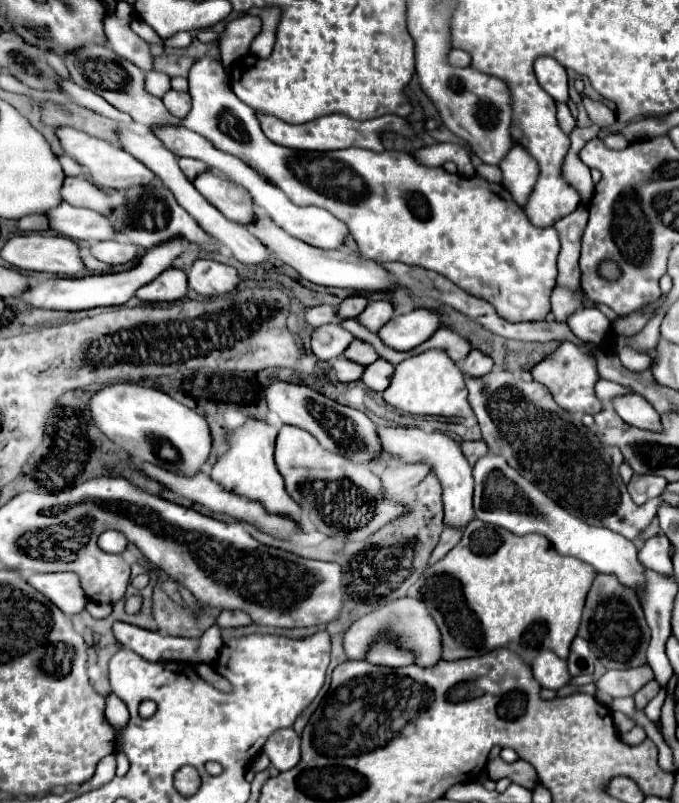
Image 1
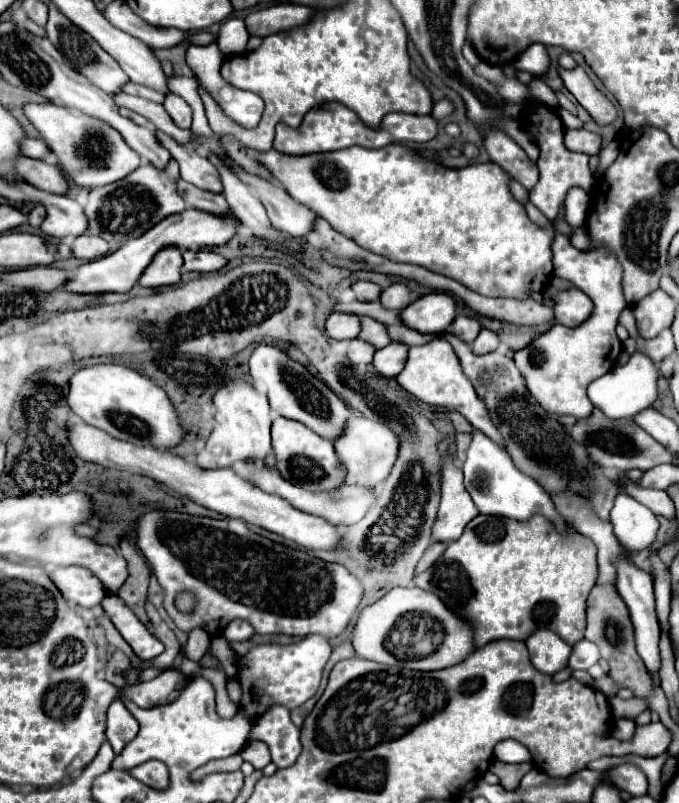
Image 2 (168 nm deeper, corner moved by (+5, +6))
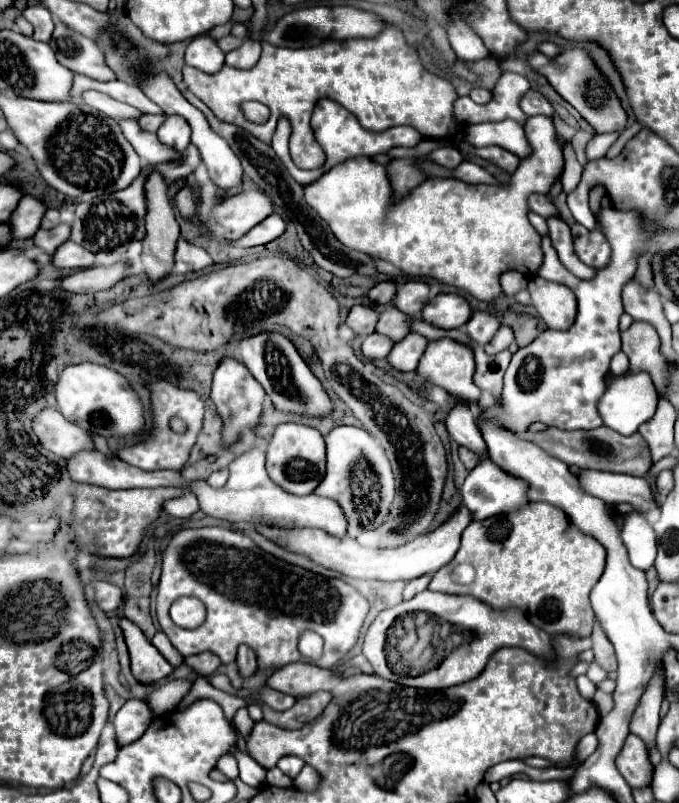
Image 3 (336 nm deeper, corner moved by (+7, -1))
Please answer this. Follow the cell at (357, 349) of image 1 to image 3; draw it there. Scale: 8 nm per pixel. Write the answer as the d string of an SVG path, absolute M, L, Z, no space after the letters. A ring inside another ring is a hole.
M393 306L381 314L381 318L377 322L377 332L389 336L393 342L399 342L411 332L411 322L413 322L411 316L405 316L399 308Z

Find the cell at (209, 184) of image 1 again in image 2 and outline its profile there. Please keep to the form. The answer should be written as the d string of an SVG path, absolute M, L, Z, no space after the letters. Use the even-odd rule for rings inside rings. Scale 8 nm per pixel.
M157 133L157 137L169 149L171 157L177 159L177 163L181 167L181 175L185 181L189 181L191 185L195 185L199 189L223 193L219 169L215 169L215 165L211 165L211 161L207 161L205 155L197 153L191 147L185 147L185 145L171 141L171 137L167 137L165 133Z

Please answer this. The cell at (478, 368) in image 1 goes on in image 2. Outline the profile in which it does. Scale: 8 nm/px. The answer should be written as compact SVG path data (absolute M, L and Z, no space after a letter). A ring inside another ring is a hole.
M481 329L479 337L471 343L471 351L473 353L479 353L479 355L485 355L485 353L491 353L499 347L499 337L493 333L493 331L487 331L487 329Z

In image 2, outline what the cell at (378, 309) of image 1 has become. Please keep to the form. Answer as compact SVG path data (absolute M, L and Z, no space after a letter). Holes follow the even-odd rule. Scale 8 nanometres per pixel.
M393 283L391 287L383 289L381 297L379 297L379 303L385 307L385 309L391 309L391 311L399 311L399 309L405 309L411 299L409 299L409 289L403 285L403 283Z

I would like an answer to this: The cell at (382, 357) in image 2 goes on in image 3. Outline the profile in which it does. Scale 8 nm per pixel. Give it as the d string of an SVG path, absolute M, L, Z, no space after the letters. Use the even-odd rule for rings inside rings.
M411 332L409 336L405 336L401 342L395 344L393 352L387 356L389 364L395 368L395 370L401 370L401 372L411 372L417 368L425 348L427 348L429 340L425 340L425 336L421 334L415 334Z

